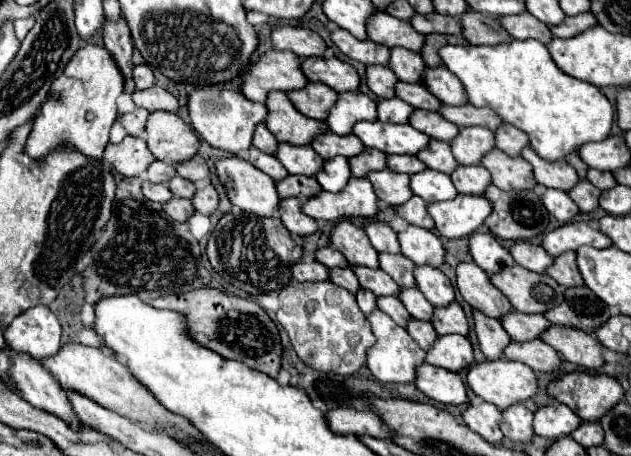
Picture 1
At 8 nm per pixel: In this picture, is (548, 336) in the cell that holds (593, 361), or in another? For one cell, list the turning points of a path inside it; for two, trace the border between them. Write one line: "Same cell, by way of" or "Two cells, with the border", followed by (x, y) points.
Same cell, by way of (580, 345)

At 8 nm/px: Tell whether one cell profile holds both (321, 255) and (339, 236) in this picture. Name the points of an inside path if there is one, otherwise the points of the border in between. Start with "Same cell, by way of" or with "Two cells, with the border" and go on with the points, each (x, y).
Two cells, with the border (331, 245), (336, 250), (339, 250), (346, 257), (346, 260), (349, 262), (349, 264)

